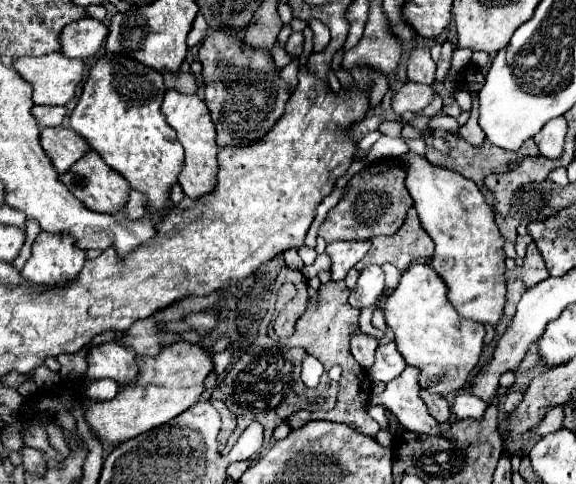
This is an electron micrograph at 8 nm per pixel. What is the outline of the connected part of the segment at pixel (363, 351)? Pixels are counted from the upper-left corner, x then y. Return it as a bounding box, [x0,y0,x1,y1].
[351,331,379,369]

